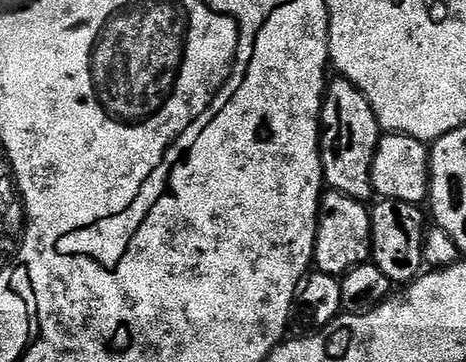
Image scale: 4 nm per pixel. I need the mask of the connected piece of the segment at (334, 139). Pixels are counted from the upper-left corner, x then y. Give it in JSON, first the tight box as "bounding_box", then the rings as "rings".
{"bounding_box":[322,78,384,200],"rings":[[[347,78],[335,79],[327,85],[322,103],[322,177],[333,193],[370,200],[375,197],[372,164],[384,131],[366,97]]]}

